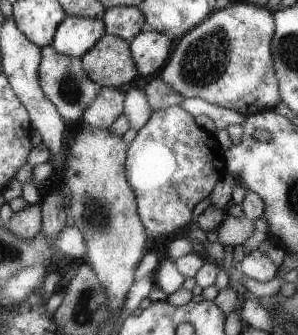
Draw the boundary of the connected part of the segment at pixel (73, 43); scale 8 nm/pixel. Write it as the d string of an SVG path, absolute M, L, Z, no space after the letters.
M67 16L57 28L52 47L61 55L82 58L108 30L100 18Z

